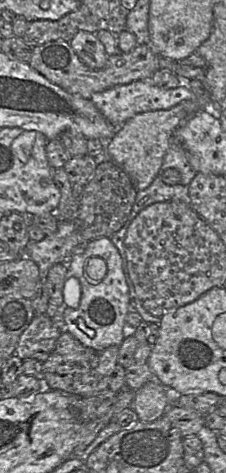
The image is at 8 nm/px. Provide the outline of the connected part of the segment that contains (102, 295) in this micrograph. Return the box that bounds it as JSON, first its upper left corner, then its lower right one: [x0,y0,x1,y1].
[62,237,134,350]

